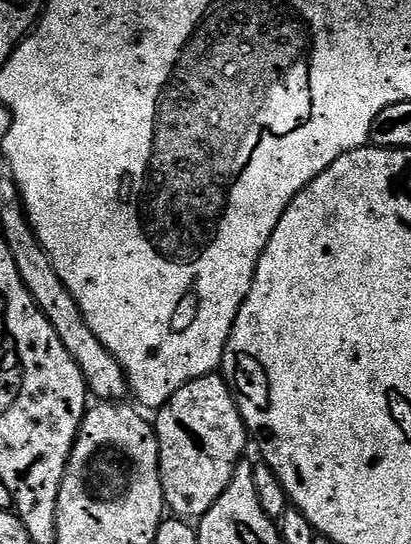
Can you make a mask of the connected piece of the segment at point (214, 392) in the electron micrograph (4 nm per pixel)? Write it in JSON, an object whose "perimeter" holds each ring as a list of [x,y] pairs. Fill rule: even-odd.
{"perimeter":[[[216,372],[191,379],[166,402],[165,406],[158,408],[156,415],[153,426],[158,437],[158,465],[164,502],[168,510],[178,518],[200,518],[228,488],[236,465],[244,458],[247,439],[249,443],[249,432],[244,425],[244,419],[236,407],[226,379]]]}

